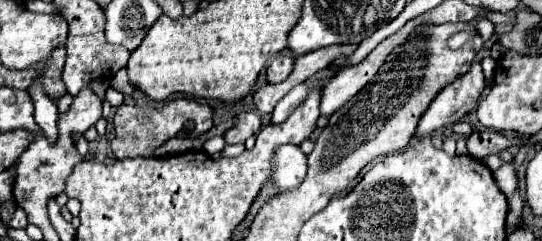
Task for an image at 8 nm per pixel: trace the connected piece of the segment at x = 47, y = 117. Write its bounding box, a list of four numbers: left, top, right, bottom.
[29,83,59,143]

